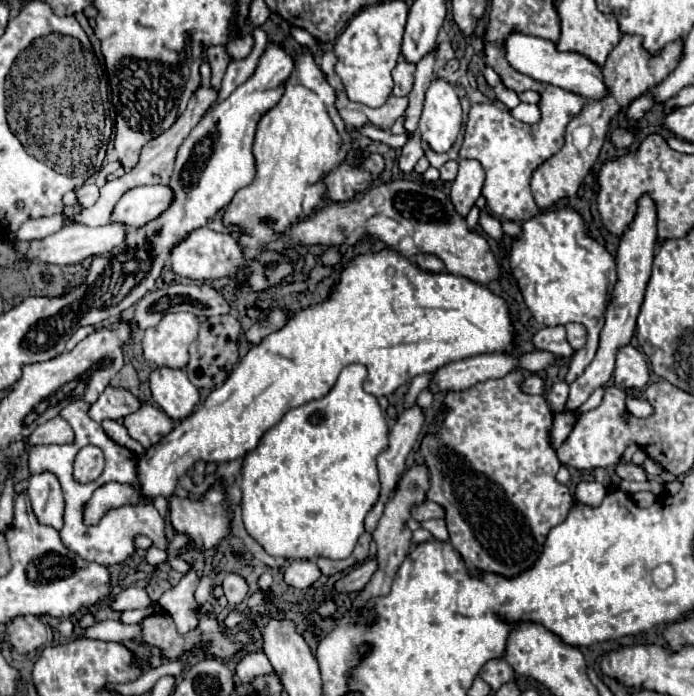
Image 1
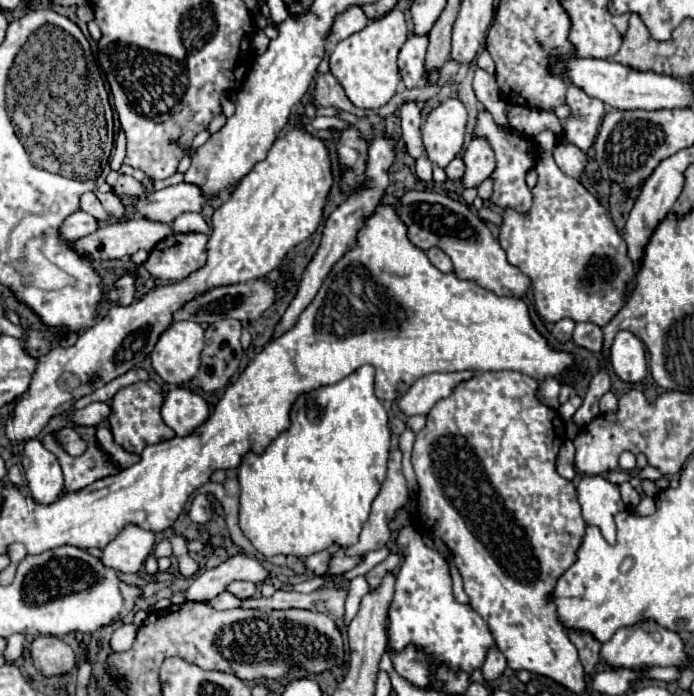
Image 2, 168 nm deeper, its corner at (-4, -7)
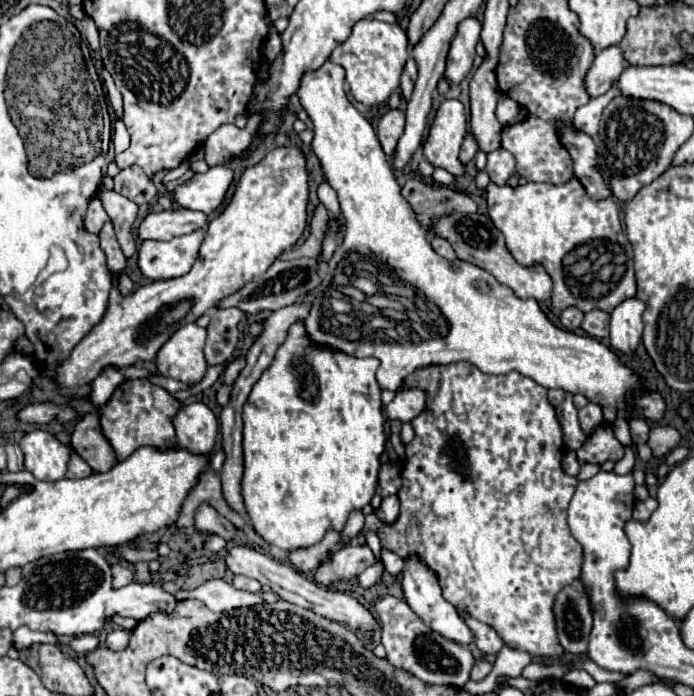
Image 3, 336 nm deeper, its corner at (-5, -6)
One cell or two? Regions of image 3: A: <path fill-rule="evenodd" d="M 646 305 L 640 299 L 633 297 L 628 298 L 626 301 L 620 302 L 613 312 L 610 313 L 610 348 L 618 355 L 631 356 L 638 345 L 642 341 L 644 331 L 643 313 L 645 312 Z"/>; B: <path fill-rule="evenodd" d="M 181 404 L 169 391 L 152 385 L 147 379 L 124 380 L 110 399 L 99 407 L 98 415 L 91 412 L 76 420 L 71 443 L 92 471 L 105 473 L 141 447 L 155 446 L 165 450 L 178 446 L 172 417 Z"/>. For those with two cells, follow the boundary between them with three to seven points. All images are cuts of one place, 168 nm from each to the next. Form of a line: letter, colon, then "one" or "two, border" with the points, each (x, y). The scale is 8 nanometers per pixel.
A: one
B: two, border (98, 415), (99, 427), (118, 461)

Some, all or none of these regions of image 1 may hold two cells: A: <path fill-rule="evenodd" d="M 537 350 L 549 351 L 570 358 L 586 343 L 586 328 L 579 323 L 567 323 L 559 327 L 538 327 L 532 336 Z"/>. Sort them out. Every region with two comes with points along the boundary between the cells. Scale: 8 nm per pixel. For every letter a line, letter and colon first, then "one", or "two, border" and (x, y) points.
A: two, border (565, 326), (567, 342), (577, 349)

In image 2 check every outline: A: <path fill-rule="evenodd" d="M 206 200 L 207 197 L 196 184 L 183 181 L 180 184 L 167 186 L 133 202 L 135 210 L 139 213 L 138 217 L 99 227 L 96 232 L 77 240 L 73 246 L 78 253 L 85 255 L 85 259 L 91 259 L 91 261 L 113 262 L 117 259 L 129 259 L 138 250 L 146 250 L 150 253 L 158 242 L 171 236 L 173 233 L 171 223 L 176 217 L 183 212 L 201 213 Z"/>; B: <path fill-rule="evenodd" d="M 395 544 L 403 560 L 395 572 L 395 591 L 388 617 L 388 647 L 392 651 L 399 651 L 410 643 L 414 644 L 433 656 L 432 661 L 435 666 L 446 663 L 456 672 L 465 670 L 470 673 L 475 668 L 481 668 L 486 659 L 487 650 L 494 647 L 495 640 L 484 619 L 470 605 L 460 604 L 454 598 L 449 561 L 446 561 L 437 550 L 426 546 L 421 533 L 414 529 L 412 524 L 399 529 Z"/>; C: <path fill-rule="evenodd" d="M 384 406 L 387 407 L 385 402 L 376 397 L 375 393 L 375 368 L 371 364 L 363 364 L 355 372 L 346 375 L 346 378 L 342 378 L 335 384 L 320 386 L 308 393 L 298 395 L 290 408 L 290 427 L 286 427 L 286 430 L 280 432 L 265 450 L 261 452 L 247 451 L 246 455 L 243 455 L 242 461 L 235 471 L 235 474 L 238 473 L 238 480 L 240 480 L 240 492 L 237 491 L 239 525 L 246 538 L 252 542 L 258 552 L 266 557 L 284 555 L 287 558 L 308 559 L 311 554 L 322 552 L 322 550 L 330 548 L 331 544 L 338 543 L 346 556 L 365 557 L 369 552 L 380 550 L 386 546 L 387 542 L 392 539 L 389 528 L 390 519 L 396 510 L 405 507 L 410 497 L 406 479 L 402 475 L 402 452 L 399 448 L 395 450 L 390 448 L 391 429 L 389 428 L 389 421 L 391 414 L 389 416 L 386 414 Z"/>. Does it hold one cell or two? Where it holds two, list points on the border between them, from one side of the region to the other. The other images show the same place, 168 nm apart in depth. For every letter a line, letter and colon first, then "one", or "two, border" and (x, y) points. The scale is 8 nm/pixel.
A: two, border (139, 216), (153, 218), (170, 224)
B: one
C: two, border (390, 449), (385, 477), (371, 501), (367, 519), (357, 540), (343, 549)

